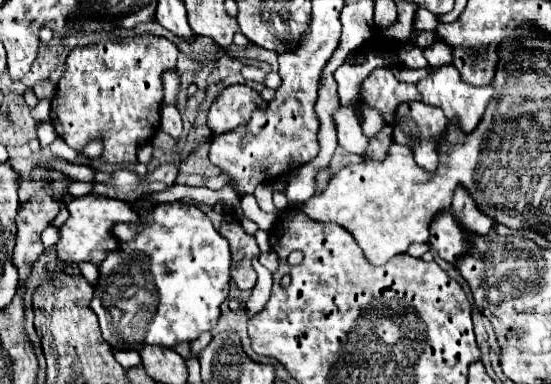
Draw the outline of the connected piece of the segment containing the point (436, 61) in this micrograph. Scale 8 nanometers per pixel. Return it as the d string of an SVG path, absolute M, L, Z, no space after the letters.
M435 34L435 42L431 46L427 46L423 50L423 54L431 68L441 68L445 64L451 64L451 60L453 60L453 48L449 48L449 44L443 44L437 34Z

